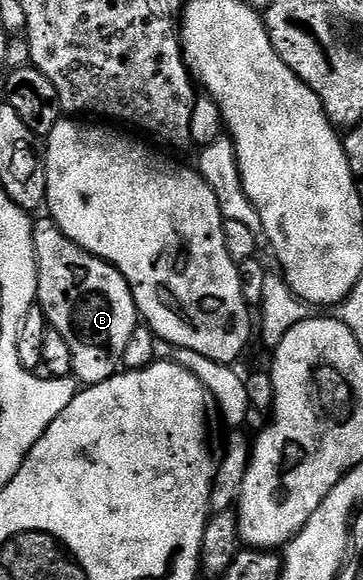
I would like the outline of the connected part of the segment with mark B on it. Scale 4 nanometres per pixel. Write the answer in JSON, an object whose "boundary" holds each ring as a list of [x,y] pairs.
{"boundary":[[[48,216],[39,217],[33,223],[33,239],[37,253],[37,300],[36,305],[44,312],[50,327],[67,340],[73,357],[72,377],[86,387],[97,386],[113,377],[122,369],[127,343],[139,325],[137,305],[127,280],[117,269],[97,258],[91,252],[79,248]]]}

